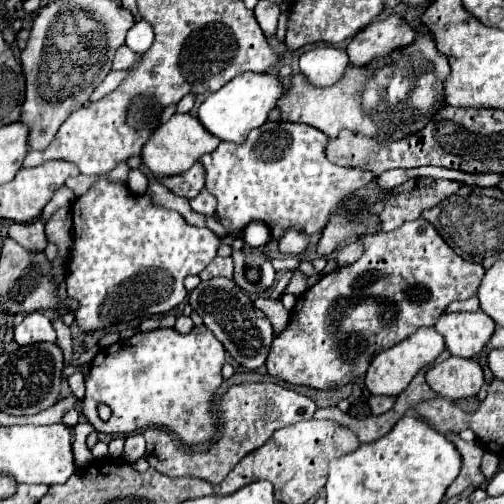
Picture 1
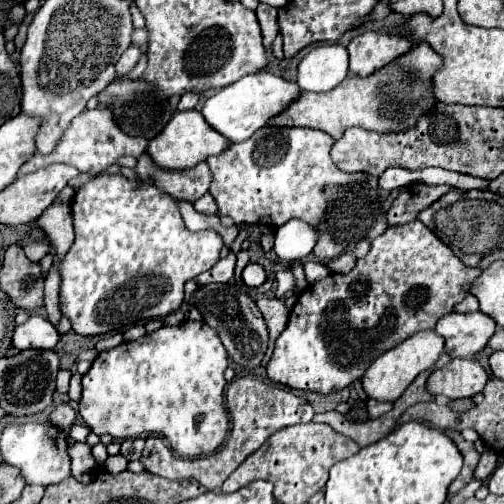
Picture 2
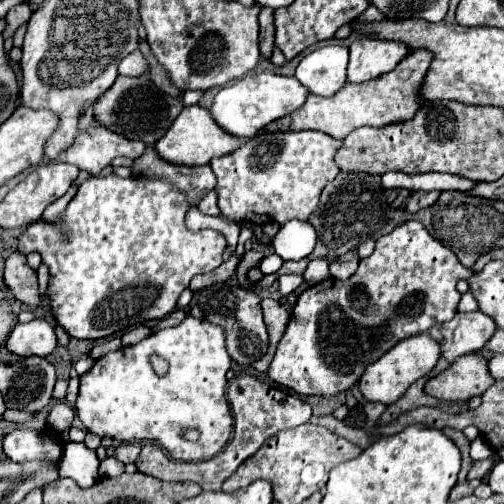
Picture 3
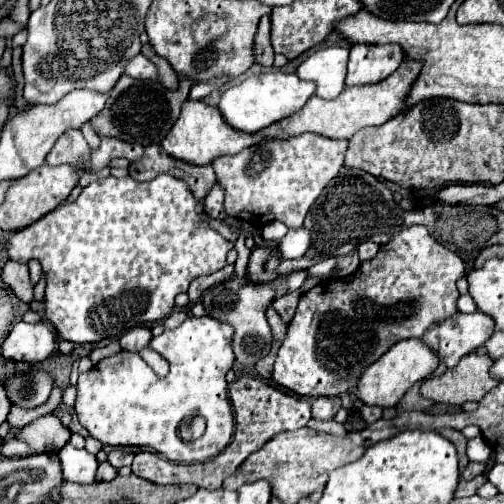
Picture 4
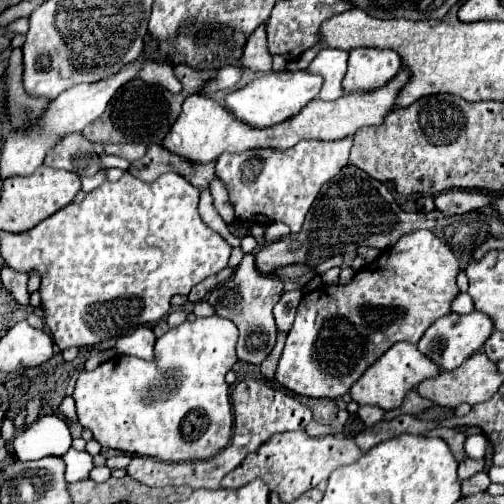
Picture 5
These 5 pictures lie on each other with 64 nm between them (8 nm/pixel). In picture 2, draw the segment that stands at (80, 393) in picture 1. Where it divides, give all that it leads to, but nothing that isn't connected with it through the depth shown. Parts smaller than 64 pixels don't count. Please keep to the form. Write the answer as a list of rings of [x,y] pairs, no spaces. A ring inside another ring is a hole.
[[[72,374],[72,380],[70,380],[70,390],[68,390],[68,396],[70,396],[70,402],[78,402],[80,396],[82,396],[82,382],[80,382],[80,374]]]

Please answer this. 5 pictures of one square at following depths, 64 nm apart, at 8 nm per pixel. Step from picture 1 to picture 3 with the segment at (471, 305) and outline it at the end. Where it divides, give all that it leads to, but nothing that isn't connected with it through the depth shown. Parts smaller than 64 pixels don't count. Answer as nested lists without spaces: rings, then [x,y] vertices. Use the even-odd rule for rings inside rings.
[[[470,292],[462,294],[462,300],[460,300],[460,304],[458,304],[458,312],[474,312],[474,310],[478,310],[476,298],[474,298]]]

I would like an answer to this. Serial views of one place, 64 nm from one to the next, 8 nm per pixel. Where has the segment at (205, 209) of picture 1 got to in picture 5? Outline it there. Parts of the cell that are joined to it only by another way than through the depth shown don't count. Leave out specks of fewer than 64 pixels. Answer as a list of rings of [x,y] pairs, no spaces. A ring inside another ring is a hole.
[[[218,178],[212,180],[212,184],[210,184],[210,194],[212,194],[212,198],[214,198],[214,208],[216,208],[216,212],[222,216],[226,224],[232,223],[236,219],[235,213],[232,212],[232,206],[228,204],[228,192],[226,192],[224,184],[222,184]]]

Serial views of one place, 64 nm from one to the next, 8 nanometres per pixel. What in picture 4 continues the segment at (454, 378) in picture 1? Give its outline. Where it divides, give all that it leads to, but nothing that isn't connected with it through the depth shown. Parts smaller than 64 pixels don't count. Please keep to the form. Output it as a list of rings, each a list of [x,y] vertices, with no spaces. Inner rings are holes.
[[[468,354],[442,376],[424,380],[420,392],[424,398],[442,404],[464,404],[468,400],[480,400],[498,384],[498,380],[494,380],[488,372],[490,366],[492,358],[488,354]]]

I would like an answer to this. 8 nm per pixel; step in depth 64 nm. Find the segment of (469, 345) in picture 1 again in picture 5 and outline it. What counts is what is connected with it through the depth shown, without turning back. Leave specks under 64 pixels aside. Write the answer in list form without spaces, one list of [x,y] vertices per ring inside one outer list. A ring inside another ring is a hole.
[[[474,310],[472,314],[448,314],[448,316],[438,318],[424,332],[424,336],[418,342],[418,348],[420,348],[420,352],[424,352],[428,358],[432,358],[444,370],[454,370],[468,356],[472,356],[474,352],[478,352],[482,348],[482,344],[490,338],[492,332],[494,332],[494,324],[492,324],[490,316],[486,316],[484,312]]]

